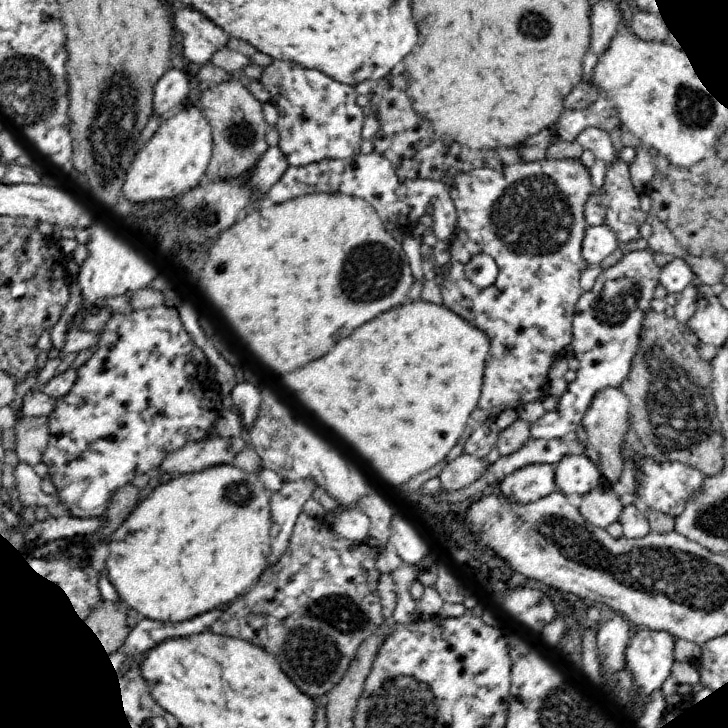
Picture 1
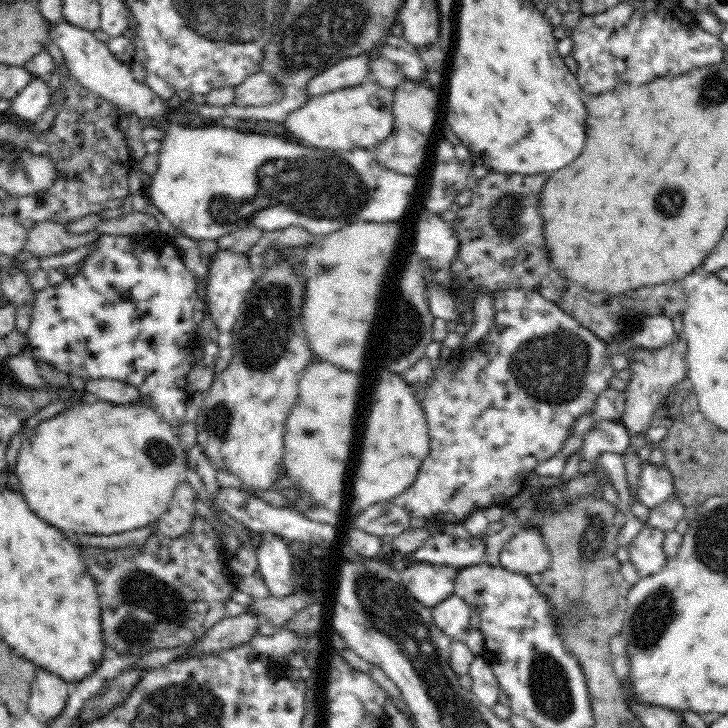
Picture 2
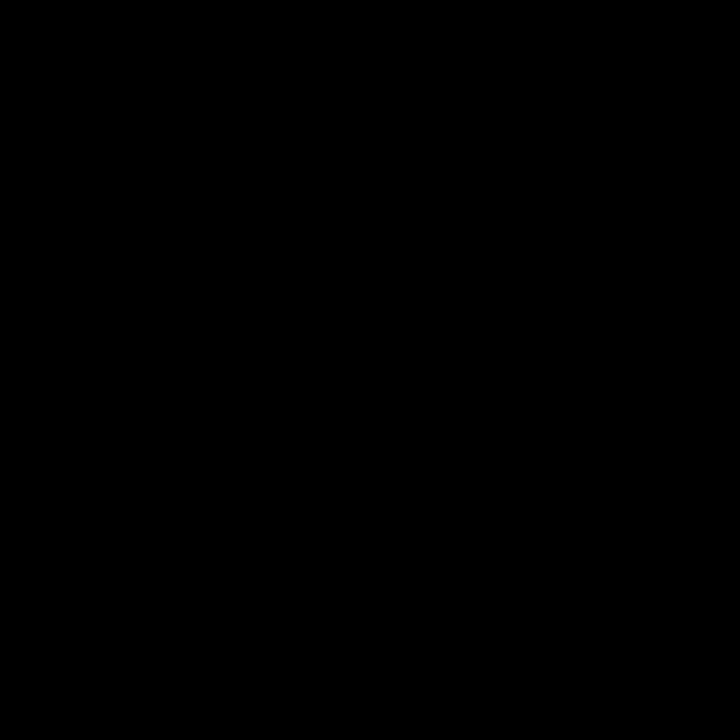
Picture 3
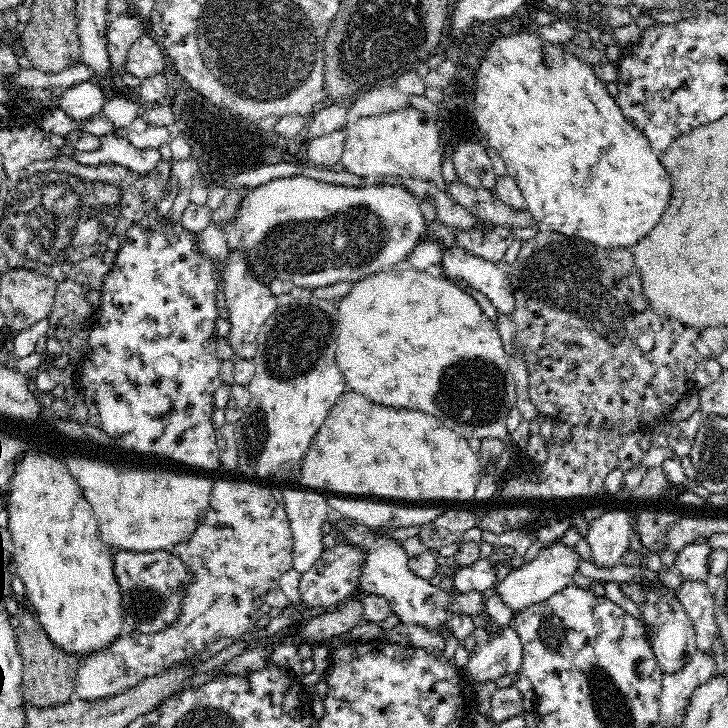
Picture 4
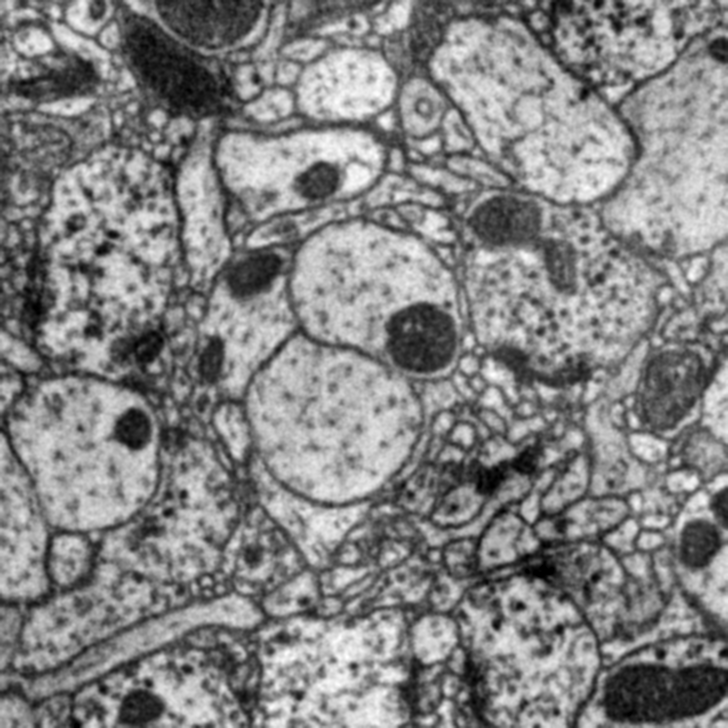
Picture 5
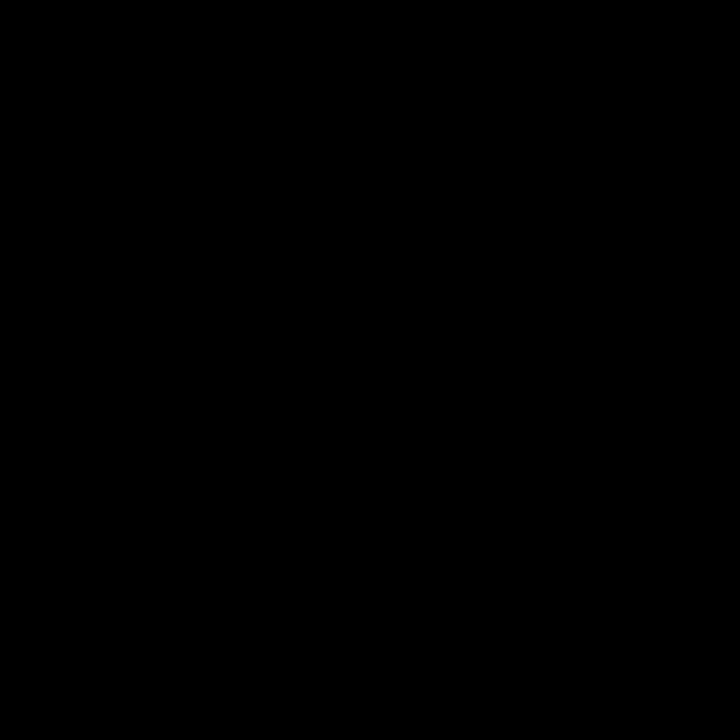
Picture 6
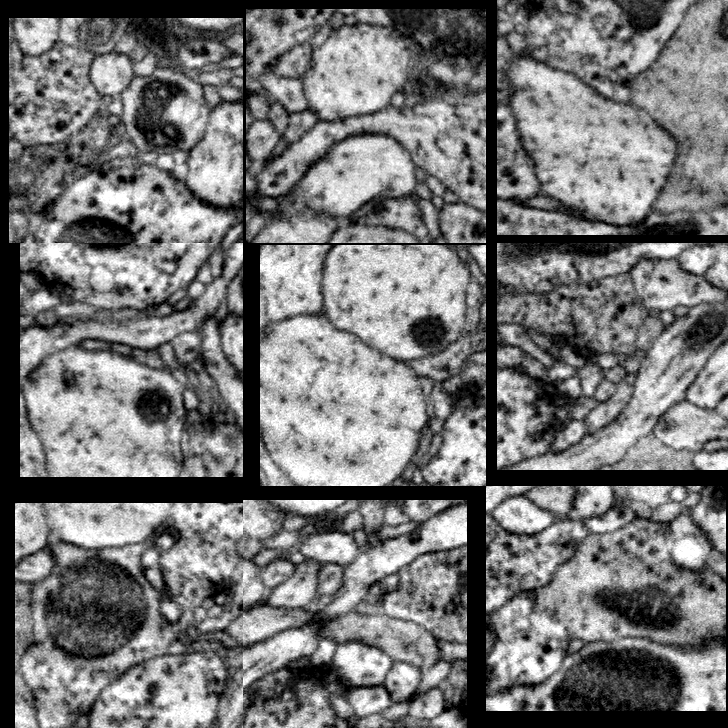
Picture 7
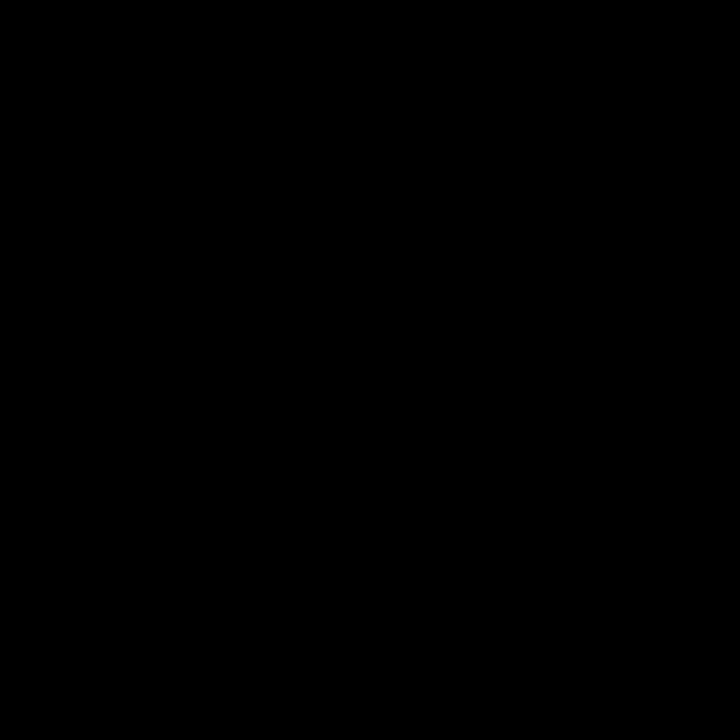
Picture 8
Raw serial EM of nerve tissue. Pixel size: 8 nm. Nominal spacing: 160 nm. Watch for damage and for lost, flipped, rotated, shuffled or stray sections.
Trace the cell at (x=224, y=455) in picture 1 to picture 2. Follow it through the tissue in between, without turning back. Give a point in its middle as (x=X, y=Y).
(x=112, y=391)

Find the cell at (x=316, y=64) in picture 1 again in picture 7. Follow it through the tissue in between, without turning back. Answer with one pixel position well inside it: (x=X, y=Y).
(x=610, y=159)

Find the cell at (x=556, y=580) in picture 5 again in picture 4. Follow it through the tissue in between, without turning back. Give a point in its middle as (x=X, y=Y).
(x=673, y=639)

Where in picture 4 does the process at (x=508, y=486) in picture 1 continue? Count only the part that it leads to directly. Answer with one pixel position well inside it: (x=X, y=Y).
(x=553, y=570)

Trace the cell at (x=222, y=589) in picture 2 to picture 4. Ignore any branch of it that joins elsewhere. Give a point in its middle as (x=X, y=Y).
(x=152, y=585)

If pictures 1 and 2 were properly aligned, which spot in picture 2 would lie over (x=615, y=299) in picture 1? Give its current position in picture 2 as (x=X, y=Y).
(x=586, y=485)

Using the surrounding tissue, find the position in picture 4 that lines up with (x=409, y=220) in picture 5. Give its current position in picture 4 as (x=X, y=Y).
(x=457, y=273)

